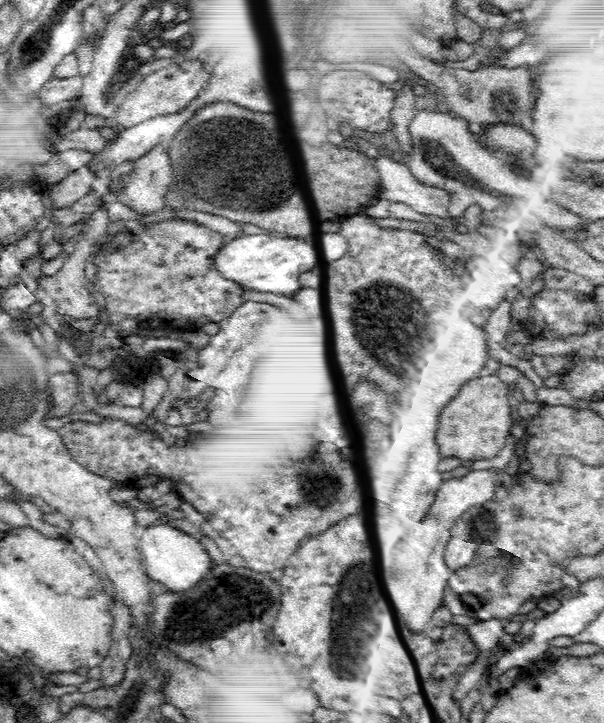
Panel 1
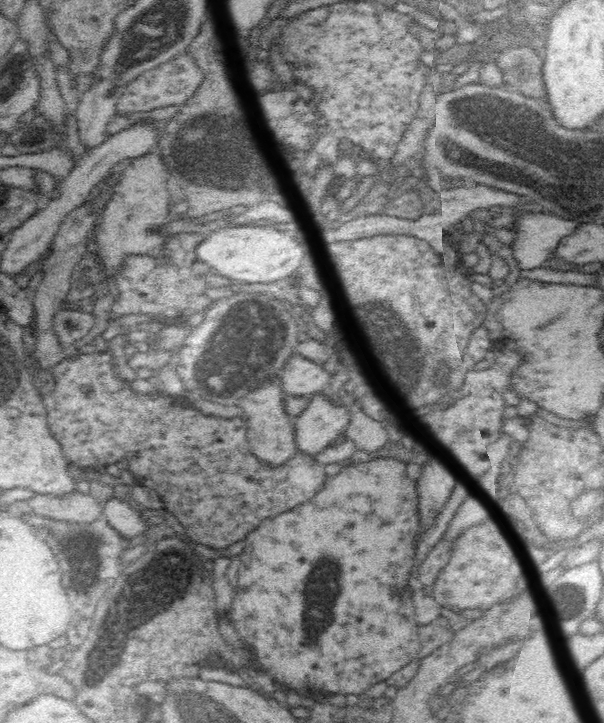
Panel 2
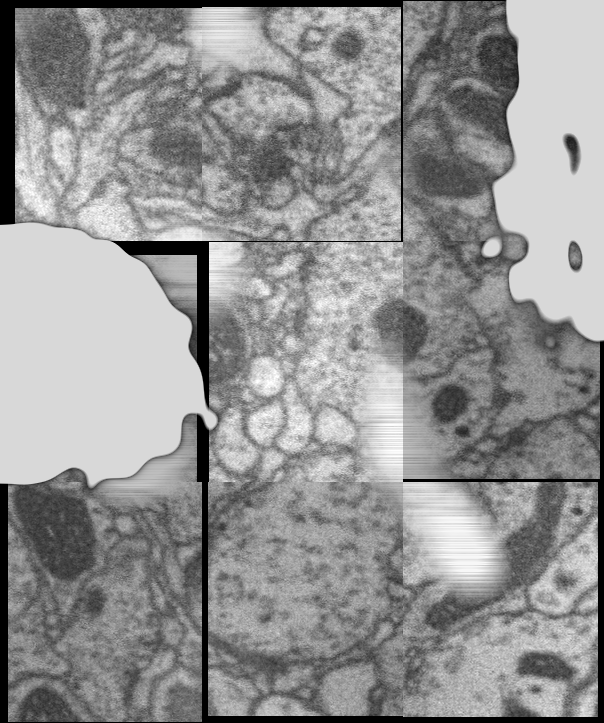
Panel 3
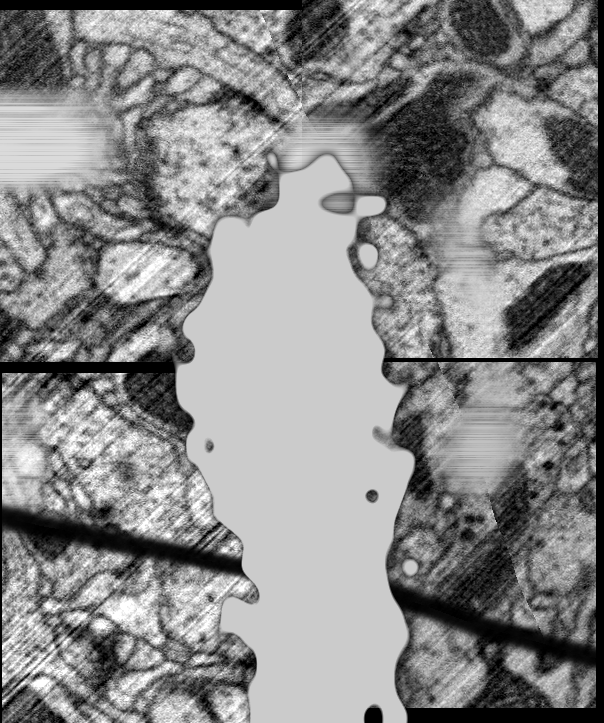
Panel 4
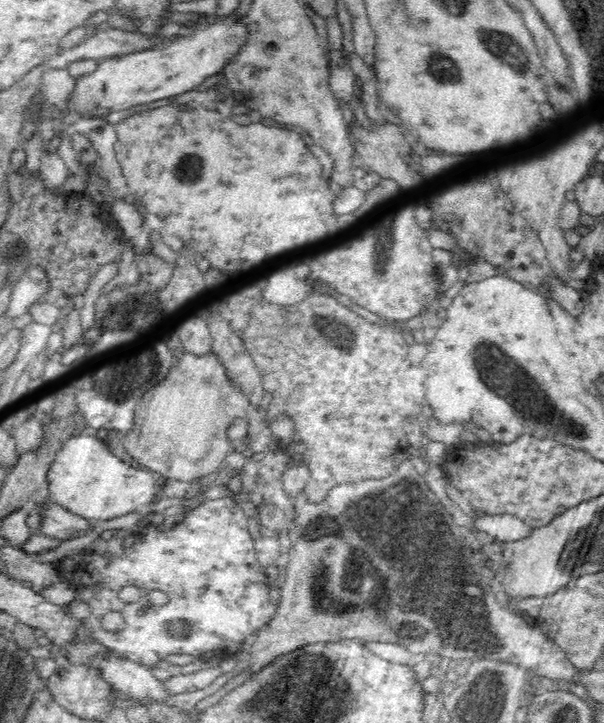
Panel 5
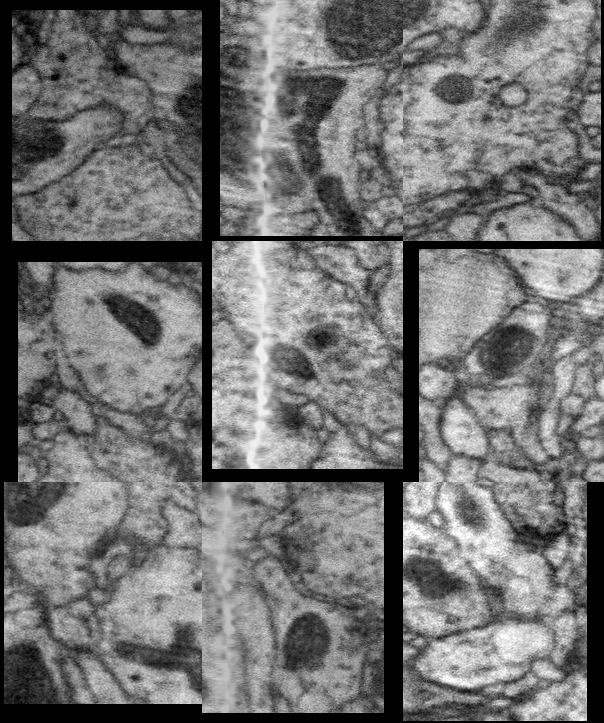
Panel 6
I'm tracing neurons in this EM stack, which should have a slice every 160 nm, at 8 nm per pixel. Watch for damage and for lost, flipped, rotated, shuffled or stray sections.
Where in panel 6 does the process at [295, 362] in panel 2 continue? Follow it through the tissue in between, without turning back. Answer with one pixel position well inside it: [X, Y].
[435, 383]

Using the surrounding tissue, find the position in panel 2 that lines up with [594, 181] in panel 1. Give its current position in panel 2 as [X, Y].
[603, 191]

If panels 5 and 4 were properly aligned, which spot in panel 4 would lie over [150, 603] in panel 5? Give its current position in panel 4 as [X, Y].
[148, 143]

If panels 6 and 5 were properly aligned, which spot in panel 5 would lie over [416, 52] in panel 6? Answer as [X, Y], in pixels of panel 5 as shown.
[195, 678]

